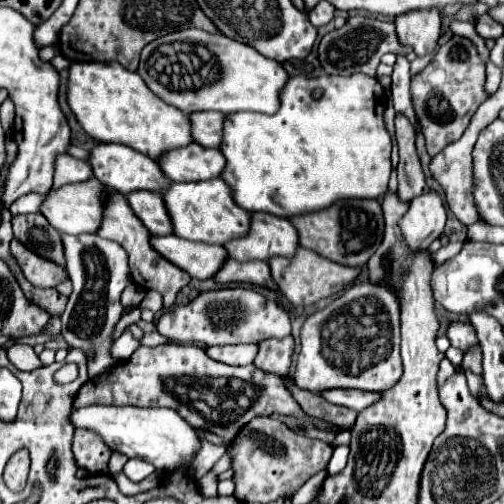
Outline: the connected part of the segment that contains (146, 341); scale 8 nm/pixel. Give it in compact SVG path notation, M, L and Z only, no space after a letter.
M149 331L145 333L141 339L139 339L141 345L149 345L149 347L155 347L155 345L163 345L163 343L169 343L169 339L165 339L163 335L159 335L157 331Z

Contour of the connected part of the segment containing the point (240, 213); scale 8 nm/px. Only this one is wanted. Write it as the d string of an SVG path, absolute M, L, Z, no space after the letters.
M221 179L197 183L171 183L169 189L165 189L163 199L165 207L169 209L169 219L173 221L173 235L177 237L223 245L233 237L247 233L249 229L251 213L247 213L233 201L231 189Z

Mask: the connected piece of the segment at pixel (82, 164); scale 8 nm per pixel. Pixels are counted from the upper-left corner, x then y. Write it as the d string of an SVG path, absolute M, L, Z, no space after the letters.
M69 153L57 155L53 187L61 187L65 183L79 183L79 181L85 181L89 177L91 177L91 167L87 161L75 159Z

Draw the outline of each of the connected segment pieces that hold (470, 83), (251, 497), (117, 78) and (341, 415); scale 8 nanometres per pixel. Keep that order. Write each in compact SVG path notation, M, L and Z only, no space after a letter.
M453 35L447 43L443 43L437 49L433 61L421 73L411 77L411 103L419 125L423 125L427 133L425 145L429 157L435 157L437 153L441 153L441 149L445 149L465 133L473 113L487 99L483 85L485 65L473 41L461 35Z
M255 417L247 427L243 427L229 451L233 455L231 467L235 469L235 497L241 503L269 503L281 495L295 493L309 477L327 467L333 453L329 443L307 439L303 433L291 431L285 423L273 417Z
M71 63L67 103L85 133L95 141L121 143L153 159L165 151L191 143L187 115L149 93L149 87L137 73L131 73L117 63Z
M285 379L285 383L287 383L287 389L293 393L293 399L305 411L305 415L309 415L313 419L321 419L321 421L331 423L331 425L347 427L347 429L353 425L353 421L357 417L357 411L351 411L347 407L339 407L339 405L331 405L323 397L317 397L315 393L297 389L297 385L293 381Z

